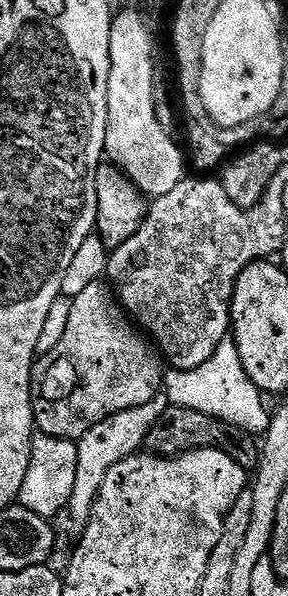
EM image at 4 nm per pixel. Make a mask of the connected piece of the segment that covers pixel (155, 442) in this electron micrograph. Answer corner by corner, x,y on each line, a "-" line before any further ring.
178,405
169,407
163,415
160,415
147,435
145,445
148,452
159,457
178,457
180,453
187,453
190,449
218,449
231,455
231,459
235,459
235,463
239,463
239,467
247,471
256,470
257,464
261,461
262,451
258,438
247,430
215,419
198,409

